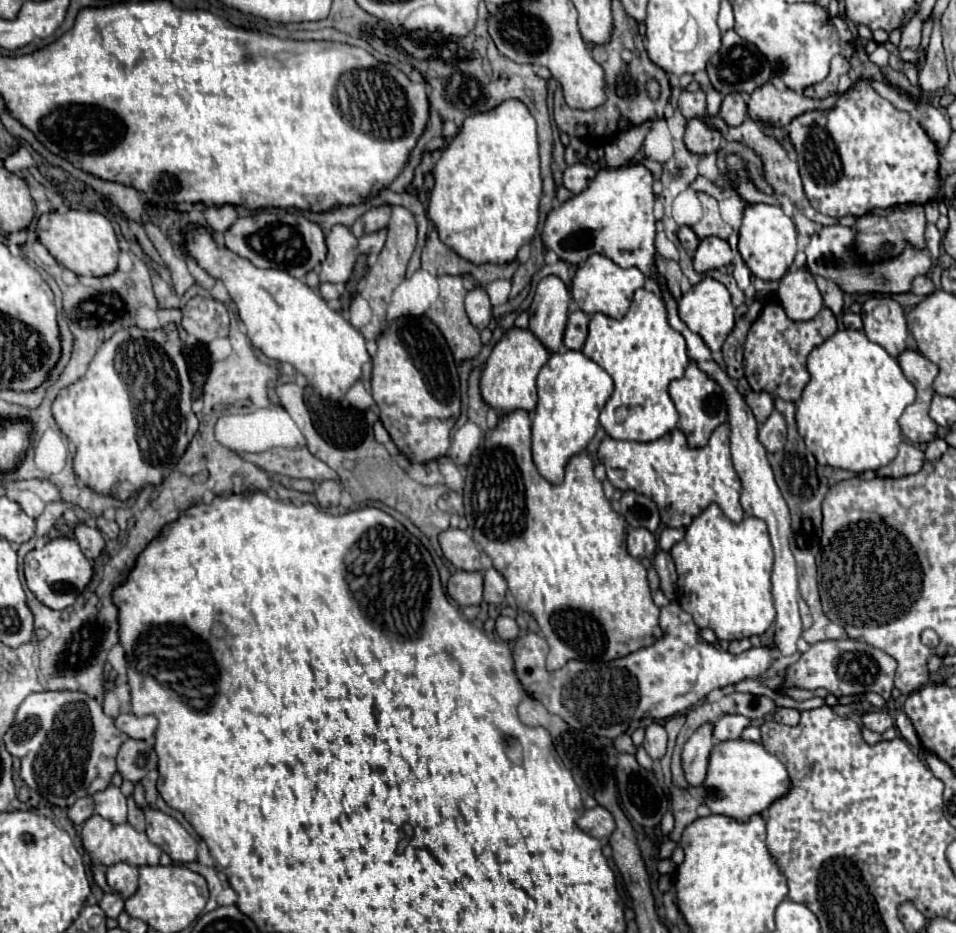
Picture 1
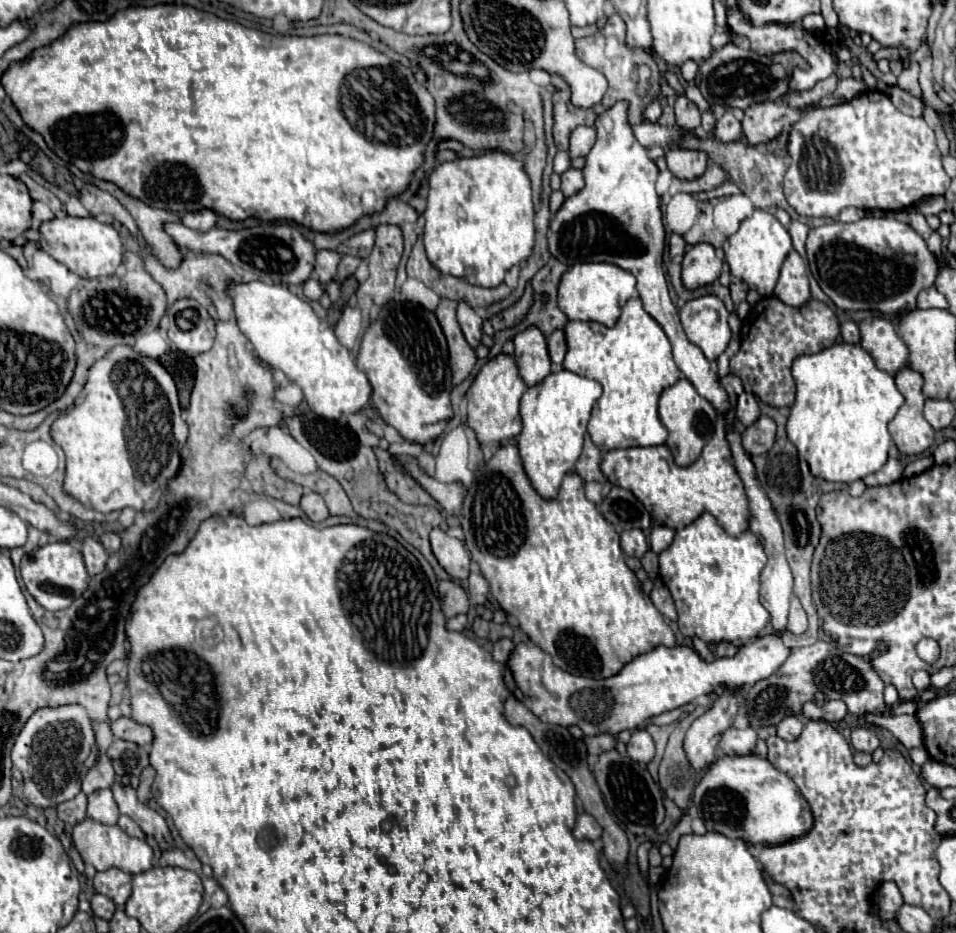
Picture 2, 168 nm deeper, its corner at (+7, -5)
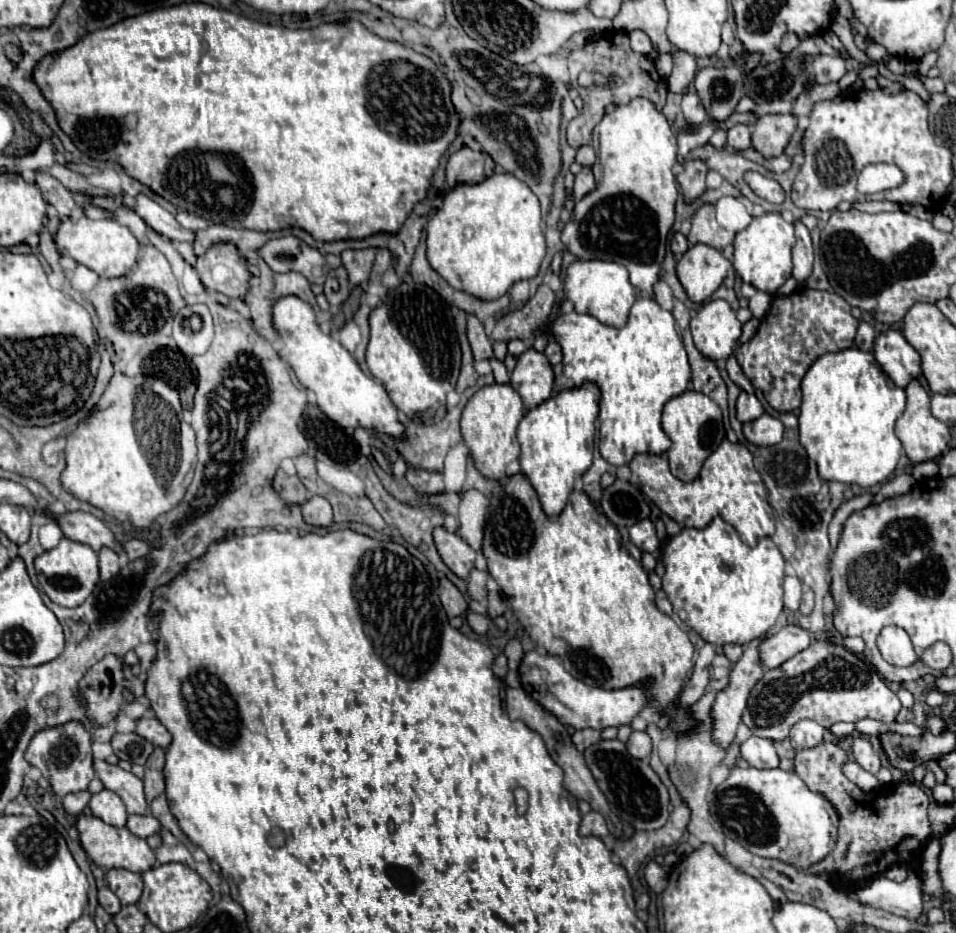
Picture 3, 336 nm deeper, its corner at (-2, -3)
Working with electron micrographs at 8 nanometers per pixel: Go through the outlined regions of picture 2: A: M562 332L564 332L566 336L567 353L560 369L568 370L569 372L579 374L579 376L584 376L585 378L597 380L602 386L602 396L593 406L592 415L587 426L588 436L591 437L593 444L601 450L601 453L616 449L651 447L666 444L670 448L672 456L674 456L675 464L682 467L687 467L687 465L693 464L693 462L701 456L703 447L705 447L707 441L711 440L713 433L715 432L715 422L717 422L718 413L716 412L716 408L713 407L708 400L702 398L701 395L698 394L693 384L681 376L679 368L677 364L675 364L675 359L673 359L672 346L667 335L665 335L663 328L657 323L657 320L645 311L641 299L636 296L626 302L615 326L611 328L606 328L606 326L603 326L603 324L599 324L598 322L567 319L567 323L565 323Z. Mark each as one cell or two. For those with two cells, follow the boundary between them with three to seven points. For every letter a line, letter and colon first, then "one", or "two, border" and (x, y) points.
A: two, border (682, 377), (669, 385), (658, 398), (657, 412), (660, 422), (667, 433), (666, 443)

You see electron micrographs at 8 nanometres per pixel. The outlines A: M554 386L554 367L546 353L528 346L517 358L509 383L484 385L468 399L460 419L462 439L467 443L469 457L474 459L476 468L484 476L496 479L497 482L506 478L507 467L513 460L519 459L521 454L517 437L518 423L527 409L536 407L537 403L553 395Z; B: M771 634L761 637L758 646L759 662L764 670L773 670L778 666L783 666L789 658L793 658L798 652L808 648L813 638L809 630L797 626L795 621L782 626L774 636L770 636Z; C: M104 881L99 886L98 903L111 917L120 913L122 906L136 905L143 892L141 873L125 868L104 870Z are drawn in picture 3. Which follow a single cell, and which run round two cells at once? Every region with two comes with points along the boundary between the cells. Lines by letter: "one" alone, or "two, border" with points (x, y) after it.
A: two, border (509, 383), (518, 392), (526, 409)
B: one
C: two, border (103, 884), (107, 886), (122, 905)

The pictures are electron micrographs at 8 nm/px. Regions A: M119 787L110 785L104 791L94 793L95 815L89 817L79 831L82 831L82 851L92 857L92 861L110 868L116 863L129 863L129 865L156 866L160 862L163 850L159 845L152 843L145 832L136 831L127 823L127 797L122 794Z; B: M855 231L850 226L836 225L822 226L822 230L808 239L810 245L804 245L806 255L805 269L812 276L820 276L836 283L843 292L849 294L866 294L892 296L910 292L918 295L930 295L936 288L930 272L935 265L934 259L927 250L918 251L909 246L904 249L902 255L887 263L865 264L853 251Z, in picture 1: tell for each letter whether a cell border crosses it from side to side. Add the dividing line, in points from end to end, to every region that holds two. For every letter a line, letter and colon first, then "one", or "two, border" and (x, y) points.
A: two, border (95, 814), (97, 813), (114, 823), (126, 822)
B: two, border (929, 275), (918, 274), (911, 281), (910, 290)

